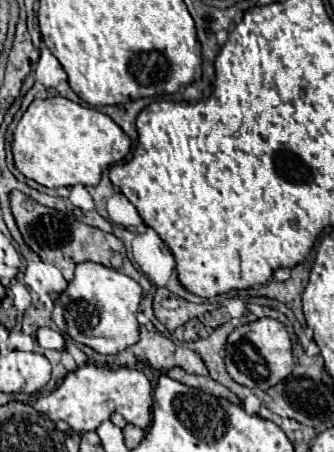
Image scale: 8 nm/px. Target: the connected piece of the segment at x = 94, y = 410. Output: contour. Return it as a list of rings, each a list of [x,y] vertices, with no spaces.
[[[87,363],[66,374],[62,384],[48,396],[42,396],[34,402],[34,408],[46,414],[50,420],[64,420],[76,432],[96,430],[104,420],[108,420],[114,412],[122,414],[126,422],[146,430],[152,420],[152,384],[150,380],[132,368],[116,368],[96,366]]]

